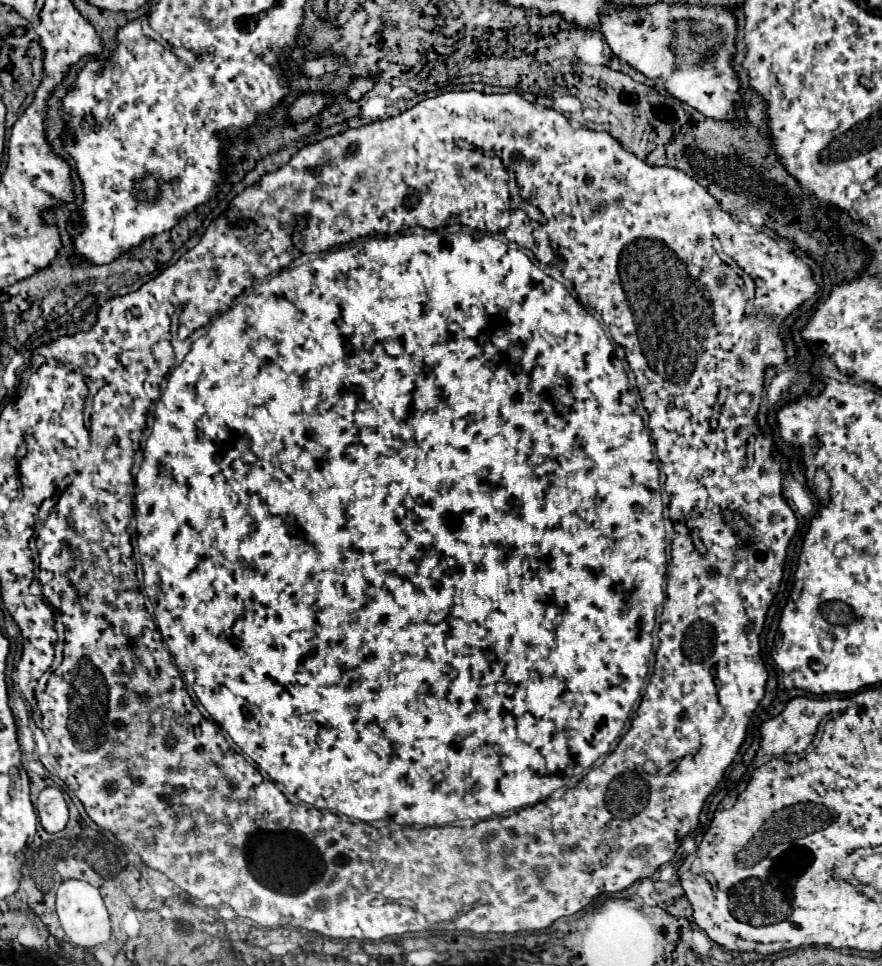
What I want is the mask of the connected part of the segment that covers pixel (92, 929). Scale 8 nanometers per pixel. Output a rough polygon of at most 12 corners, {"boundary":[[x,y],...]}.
{"boundary":[[64,882],[56,912],[72,944],[110,938],[108,910],[88,882]]}

